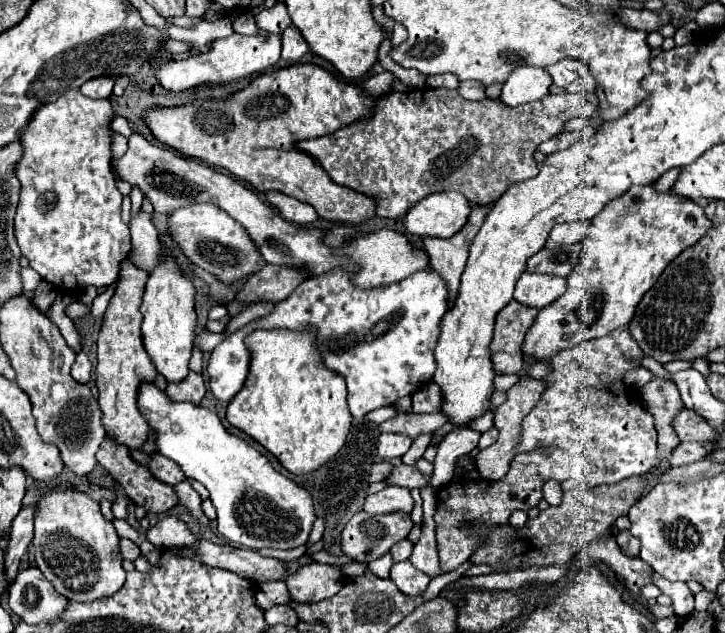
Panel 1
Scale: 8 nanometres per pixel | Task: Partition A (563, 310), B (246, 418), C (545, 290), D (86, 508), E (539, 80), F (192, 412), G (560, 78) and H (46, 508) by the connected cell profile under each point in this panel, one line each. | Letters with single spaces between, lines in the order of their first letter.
A
B
C
D H
E
F
G

